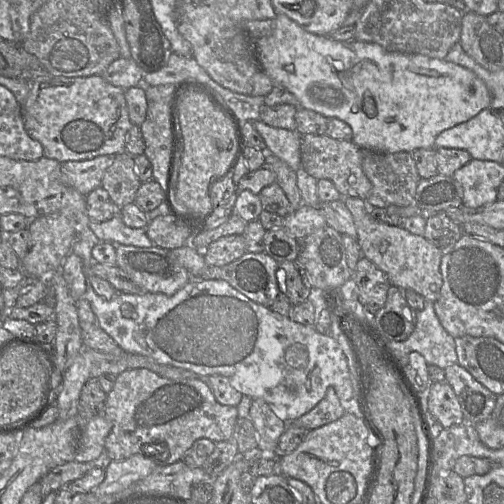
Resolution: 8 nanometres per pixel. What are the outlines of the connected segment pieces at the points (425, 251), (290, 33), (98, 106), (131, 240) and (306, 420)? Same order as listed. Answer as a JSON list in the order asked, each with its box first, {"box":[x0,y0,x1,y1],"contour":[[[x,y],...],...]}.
[{"box":[343,197,443,301],"contour":[[[343,197],[357,230],[357,242],[362,256],[370,260],[388,277],[391,285],[402,290],[412,289],[429,301],[440,296],[443,279],[440,263],[443,251],[424,236],[412,234],[401,226],[388,225],[372,218],[365,210],[365,200]]]},{"box":[243,13,491,153],"contour":[[[281,13],[273,19],[245,21],[243,30],[253,43],[262,70],[274,86],[282,86],[291,92],[300,108],[347,123],[352,129],[352,141],[362,150],[411,153],[416,149],[432,149],[441,132],[490,108],[491,94],[485,83],[471,70],[444,59],[390,52],[378,44],[357,40],[335,41],[305,31]]]},{"box":[22,75,134,163],"contour":[[[102,75],[86,77],[43,76],[30,85],[30,91],[22,106],[22,117],[27,134],[41,143],[46,158],[60,163],[66,161],[91,160],[98,156],[125,152],[129,130],[134,126],[125,100],[125,90],[107,82]]]},{"box":[88,214,153,247],"contour":[[[119,214],[104,222],[88,222],[89,228],[100,241],[137,247],[151,247],[153,242],[146,233],[146,228],[128,227]]]},{"box":[288,387,346,430],"contour":[[[328,387],[325,397],[309,412],[288,424],[308,430],[333,422],[346,413],[333,387]]]}]

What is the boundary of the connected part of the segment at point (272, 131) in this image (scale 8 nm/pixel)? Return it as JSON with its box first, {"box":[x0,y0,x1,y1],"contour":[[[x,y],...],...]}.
{"box":[246,120,301,172],"contour":[[[261,120],[246,122],[252,122],[254,128],[263,138],[268,152],[272,152],[295,172],[301,168],[301,134],[297,131],[271,127]]]}

